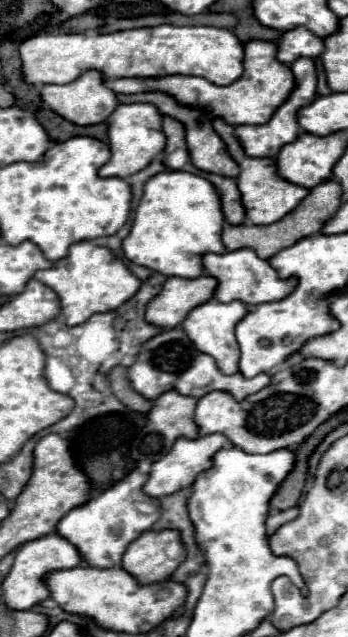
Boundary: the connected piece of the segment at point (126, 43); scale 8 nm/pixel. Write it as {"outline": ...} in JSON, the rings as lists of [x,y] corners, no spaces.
{"outline":[[[155,26],[155,28],[121,30],[111,34],[41,32],[19,46],[19,56],[23,78],[27,84],[69,84],[91,68],[99,70],[105,78],[155,78],[183,74],[205,78],[217,86],[229,86],[243,74],[243,44],[231,30],[213,26]]]}

